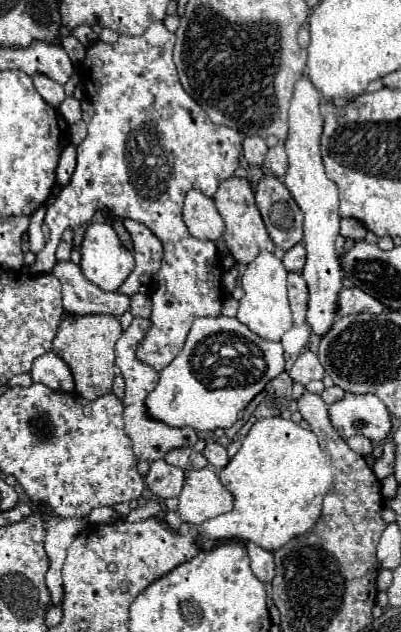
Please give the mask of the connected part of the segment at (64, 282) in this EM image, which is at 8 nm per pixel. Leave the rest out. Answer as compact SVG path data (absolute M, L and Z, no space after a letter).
M57 261L51 275L61 281L63 307L71 315L97 315L109 313L113 317L129 311L129 297L121 293L109 293L85 279L79 265L71 261Z

